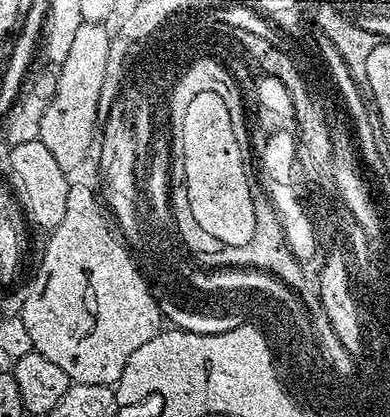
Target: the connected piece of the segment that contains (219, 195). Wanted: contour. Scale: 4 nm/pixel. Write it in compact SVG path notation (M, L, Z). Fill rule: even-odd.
M211 94L192 101L184 130L185 168L188 179L189 204L202 231L208 232L215 243L243 242L251 237L253 199L250 198L252 178L247 178L249 165L239 158L239 149L231 134L227 110L222 101Z

